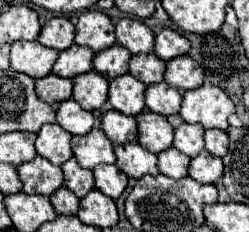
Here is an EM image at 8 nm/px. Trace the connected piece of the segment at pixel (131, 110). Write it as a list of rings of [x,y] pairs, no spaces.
[[[121,75],[115,81],[109,83],[109,103],[113,109],[125,113],[125,115],[137,115],[145,109],[143,101],[143,91],[145,83],[135,79],[133,75]]]

